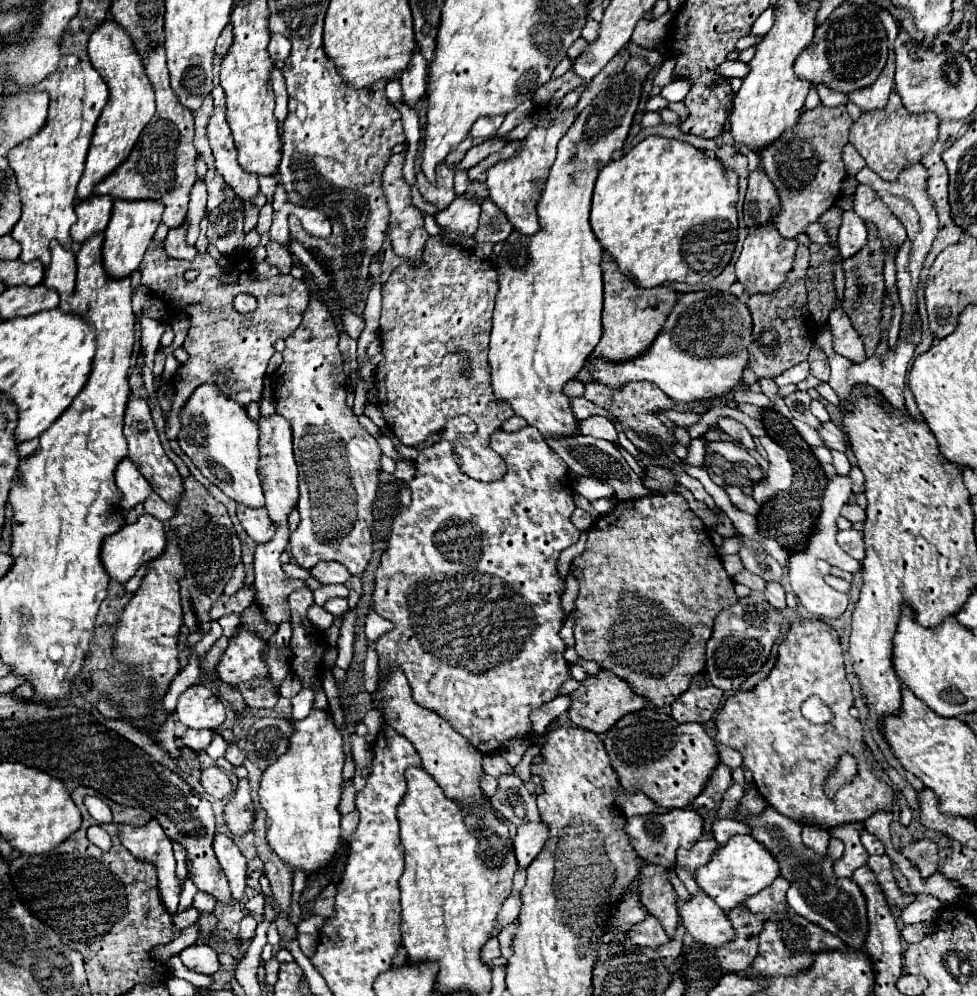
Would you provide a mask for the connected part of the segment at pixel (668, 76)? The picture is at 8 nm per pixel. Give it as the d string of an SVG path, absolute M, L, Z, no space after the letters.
M667 57L665 63L663 63L663 67L659 69L659 73L655 75L653 85L655 87L665 87L667 83L671 83L673 81L673 67L675 67L675 61L671 57Z

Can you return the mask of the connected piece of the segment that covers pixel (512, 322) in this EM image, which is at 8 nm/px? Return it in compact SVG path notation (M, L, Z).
M631 59L625 73L611 79L607 89L577 115L575 123L563 135L557 147L557 159L549 171L549 179L543 185L541 199L537 203L539 233L521 235L511 233L503 243L499 261L495 265L499 273L499 295L493 313L493 331L489 345L491 387L493 395L501 403L509 403L517 417L523 417L527 425L537 427L545 437L567 437L577 431L577 417L571 411L571 399L563 393L567 381L577 379L579 371L587 363L595 345L601 339L601 309L603 309L603 277L601 257L603 249L589 225L591 195L599 171L611 161L615 151L623 149L625 137L633 123L633 115L641 95L641 83L651 67L643 59Z

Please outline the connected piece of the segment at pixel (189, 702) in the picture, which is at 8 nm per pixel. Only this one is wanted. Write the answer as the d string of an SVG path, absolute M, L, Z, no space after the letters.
M191 685L179 695L175 715L191 729L215 731L225 721L225 703L205 685Z

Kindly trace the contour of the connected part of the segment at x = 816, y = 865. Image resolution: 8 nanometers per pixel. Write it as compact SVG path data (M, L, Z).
M767 807L757 819L749 821L753 827L753 837L761 841L777 859L781 867L781 875L791 879L791 887L787 891L787 903L801 917L821 925L825 931L839 935L849 947L861 949L867 935L867 909L865 897L853 879L839 879L833 875L833 861L843 853L843 841L835 837L829 843L829 853L819 857L811 849L801 843L801 825L797 821L789 821L789 817L781 817L775 809Z

